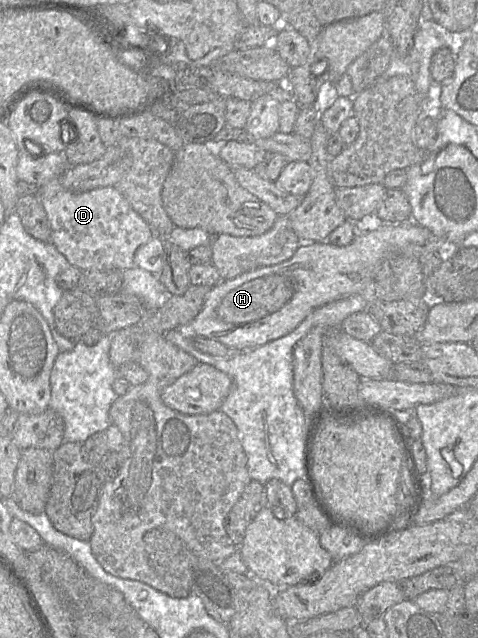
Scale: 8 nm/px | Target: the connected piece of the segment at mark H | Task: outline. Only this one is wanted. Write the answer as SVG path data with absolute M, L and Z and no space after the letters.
M407 221L399 224L369 225L369 229L358 232L346 246L335 246L329 242L301 243L295 254L287 261L274 266L261 267L230 280L221 280L211 288L198 315L187 325L189 333L214 339L237 350L244 351L260 347L292 332L311 312L332 301L353 294L360 294L375 278L381 261L394 253L419 257L428 251L449 251L459 245L450 245L434 236L427 228Z

